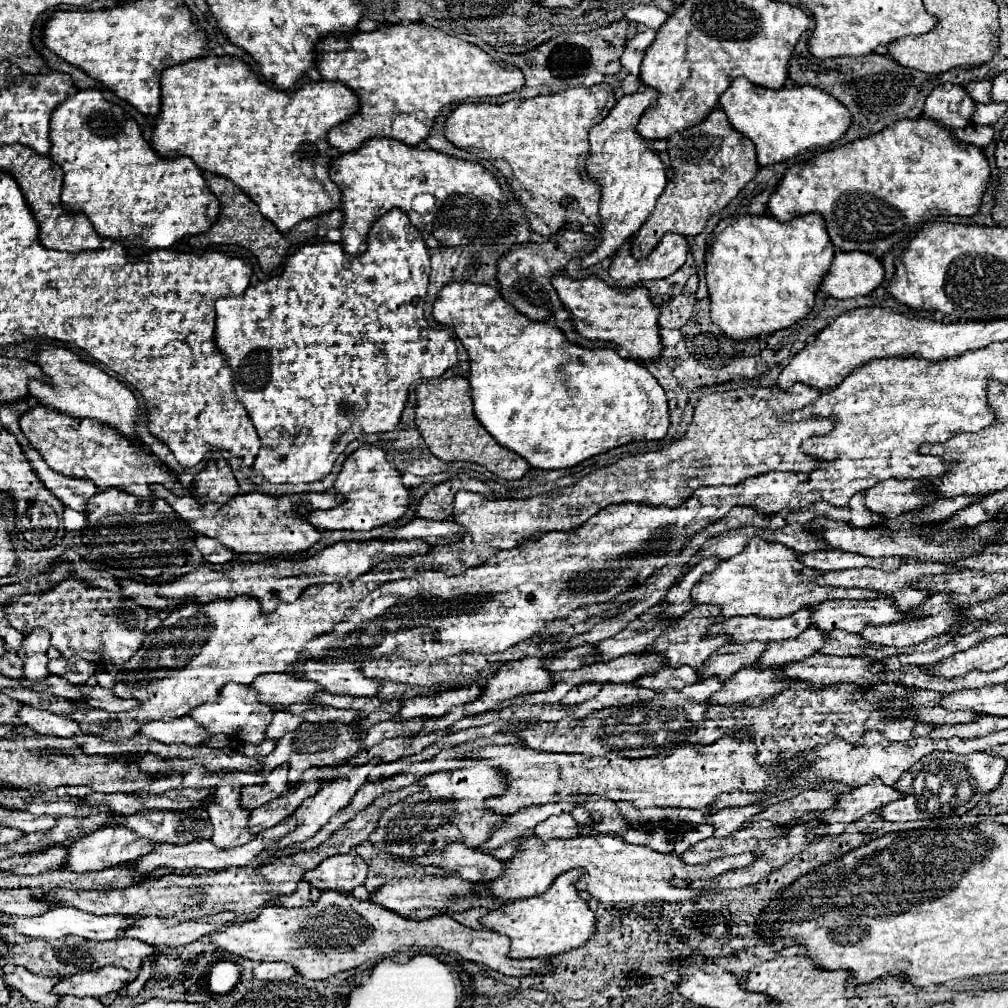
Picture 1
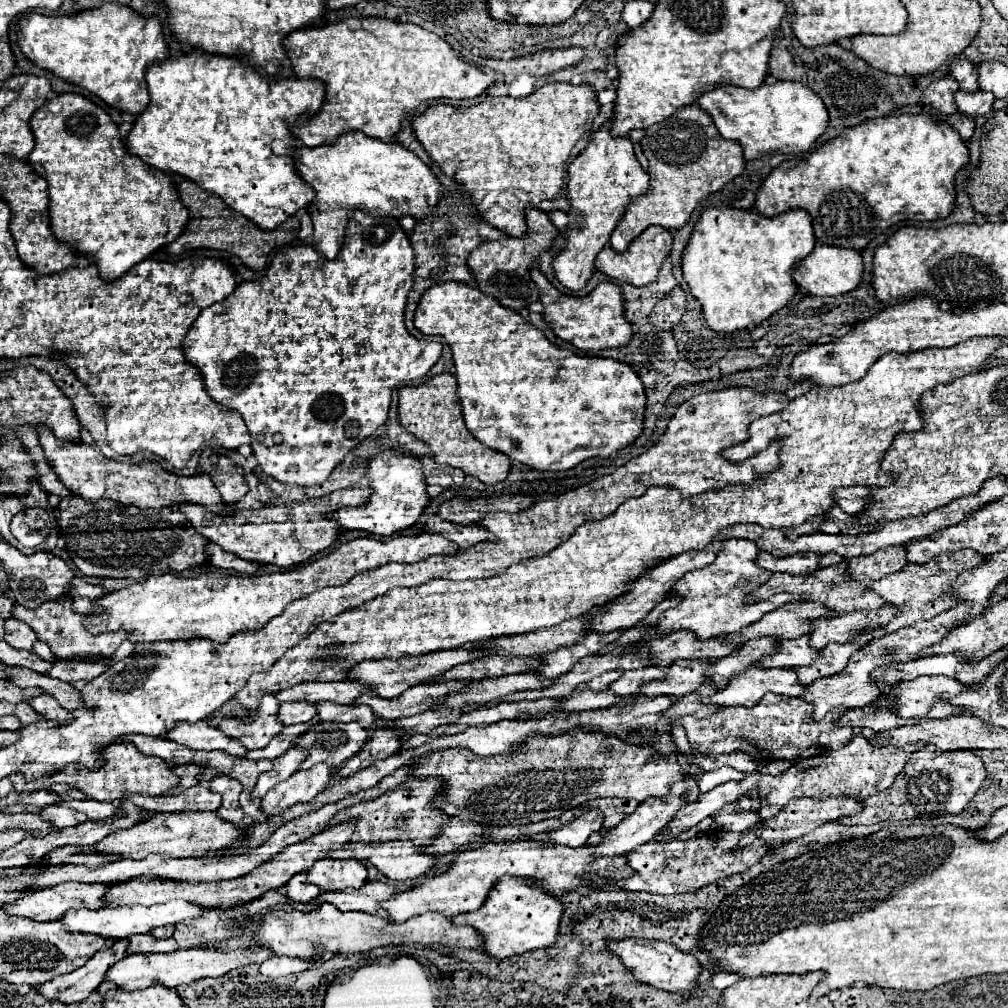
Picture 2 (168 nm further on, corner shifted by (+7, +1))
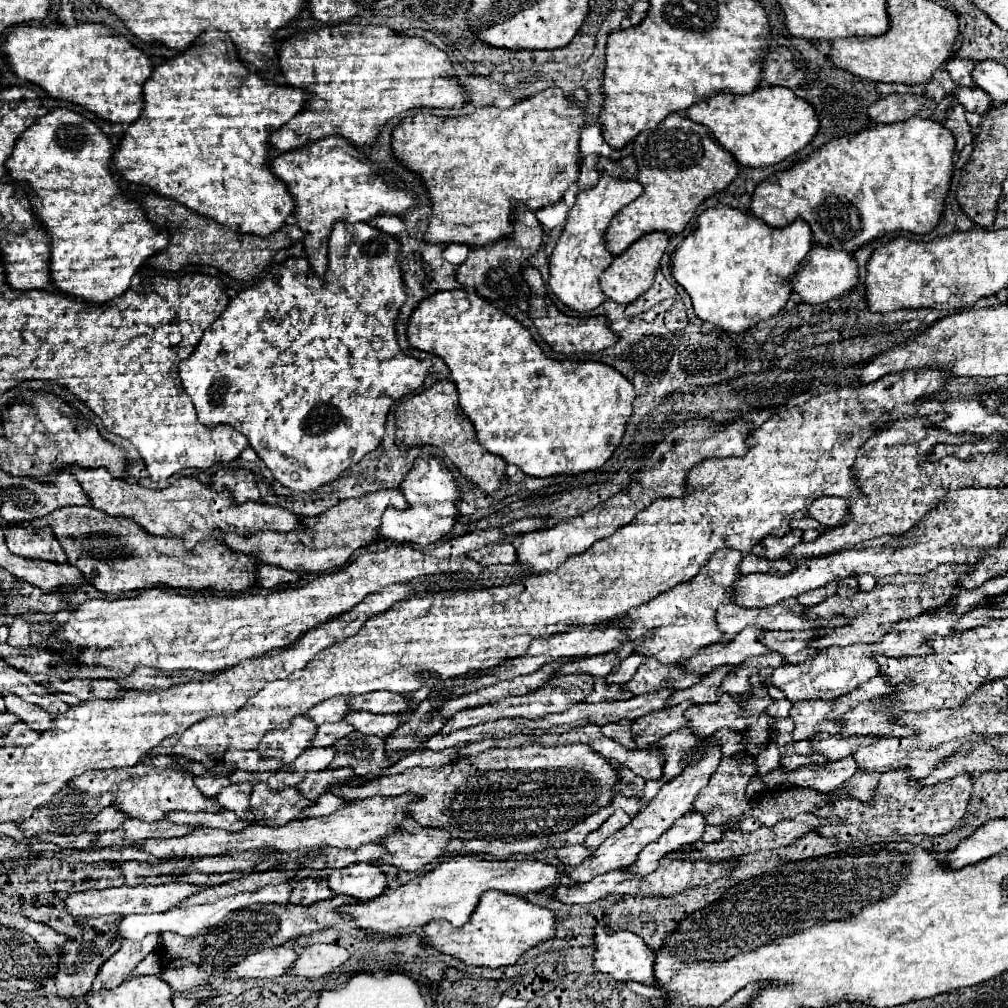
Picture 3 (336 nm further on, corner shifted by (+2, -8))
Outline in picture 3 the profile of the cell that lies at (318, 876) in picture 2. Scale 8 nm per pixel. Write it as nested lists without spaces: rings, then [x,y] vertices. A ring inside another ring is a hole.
[[[352,863],[344,869],[332,871],[332,875],[328,877],[328,885],[332,893],[342,893],[342,895],[370,901],[384,893],[386,877],[378,865]]]

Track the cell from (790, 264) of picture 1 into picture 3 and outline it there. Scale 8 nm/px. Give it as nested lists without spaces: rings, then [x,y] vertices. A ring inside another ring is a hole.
[[[718,205],[698,217],[698,227],[672,255],[672,277],[690,295],[694,313],[728,333],[742,333],[774,317],[790,299],[790,277],[812,249],[812,233],[798,219],[788,227],[768,227],[762,219]]]

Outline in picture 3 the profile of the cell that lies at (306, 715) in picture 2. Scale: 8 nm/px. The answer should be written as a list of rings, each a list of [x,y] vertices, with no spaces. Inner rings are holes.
[[[332,697],[330,701],[322,701],[322,705],[316,705],[314,709],[310,709],[306,717],[310,717],[316,725],[322,725],[322,723],[336,723],[346,713],[350,713],[346,697]]]

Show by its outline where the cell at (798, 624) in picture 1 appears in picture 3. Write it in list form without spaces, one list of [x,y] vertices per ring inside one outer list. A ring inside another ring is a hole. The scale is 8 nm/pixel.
[[[648,657],[646,663],[638,667],[636,675],[626,683],[624,689],[632,691],[634,695],[644,695],[644,693],[650,693],[654,689],[664,689],[664,687],[672,687],[672,689],[692,687],[700,679],[702,675],[682,669],[680,663],[662,665],[658,659]]]

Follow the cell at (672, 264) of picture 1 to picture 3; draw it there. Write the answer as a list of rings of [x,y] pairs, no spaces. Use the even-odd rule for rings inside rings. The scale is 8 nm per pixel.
[[[654,231],[654,233],[640,237],[622,255],[616,255],[612,259],[610,267],[600,275],[600,287],[602,287],[604,295],[616,303],[632,303],[640,295],[644,295],[654,283],[654,275],[660,269],[660,261],[662,261],[666,247],[668,247],[668,241],[670,241],[670,237],[666,233]]]

